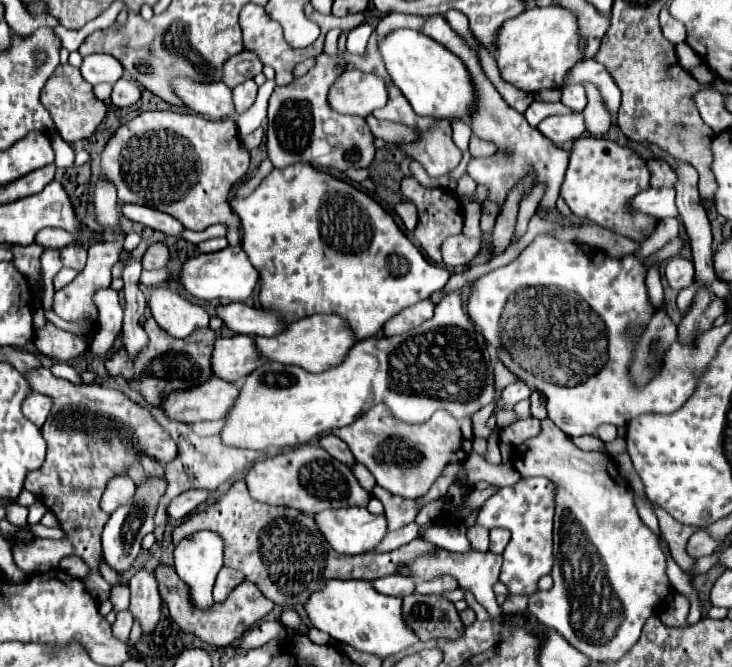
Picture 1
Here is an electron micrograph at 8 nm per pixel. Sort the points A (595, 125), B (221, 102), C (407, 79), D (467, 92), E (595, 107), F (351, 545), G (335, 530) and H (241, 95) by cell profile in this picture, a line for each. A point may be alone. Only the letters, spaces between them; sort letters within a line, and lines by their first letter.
A E
B
C D
F G
H

